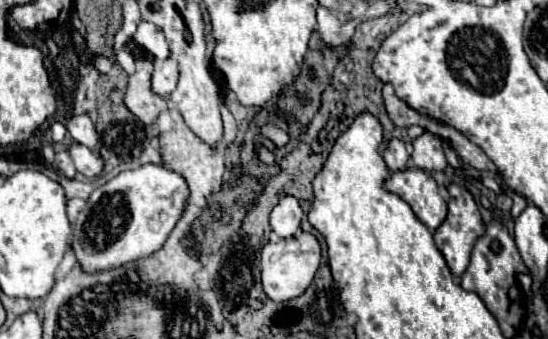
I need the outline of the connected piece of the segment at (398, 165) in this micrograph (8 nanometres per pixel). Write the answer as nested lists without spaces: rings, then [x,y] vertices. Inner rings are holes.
[[[390,140],[388,148],[384,150],[384,160],[388,164],[388,168],[392,172],[402,172],[408,168],[408,160],[410,160],[410,154],[404,146],[402,140]]]

